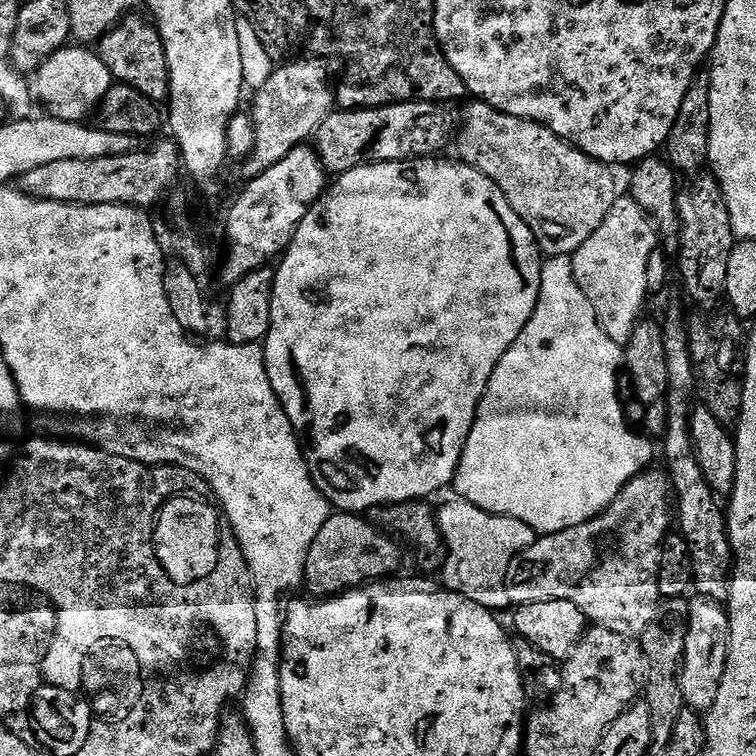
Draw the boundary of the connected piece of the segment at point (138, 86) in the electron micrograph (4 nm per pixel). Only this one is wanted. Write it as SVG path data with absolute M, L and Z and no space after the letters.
M129 14L120 23L115 24L98 41L98 54L106 70L110 70L115 83L129 84L134 86L134 90L146 94L146 98L164 102L170 96L170 70L166 62L166 46L162 46L162 38L155 23L141 16Z

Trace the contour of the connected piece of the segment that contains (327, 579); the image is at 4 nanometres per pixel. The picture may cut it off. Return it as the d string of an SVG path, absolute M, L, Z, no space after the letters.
M333 511L306 554L303 587L312 598L339 596L341 592L391 577L404 564L401 541L381 530L371 519L355 512Z

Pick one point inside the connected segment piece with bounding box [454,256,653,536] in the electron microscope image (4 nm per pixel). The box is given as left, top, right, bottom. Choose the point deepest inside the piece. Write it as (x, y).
(549, 446)

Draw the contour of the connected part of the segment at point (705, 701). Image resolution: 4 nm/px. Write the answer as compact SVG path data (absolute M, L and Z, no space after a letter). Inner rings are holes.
M703 598L693 599L688 605L690 626L686 634L686 654L682 670L682 698L693 712L707 714L718 698L718 686L726 670L728 657L728 613L723 603Z

